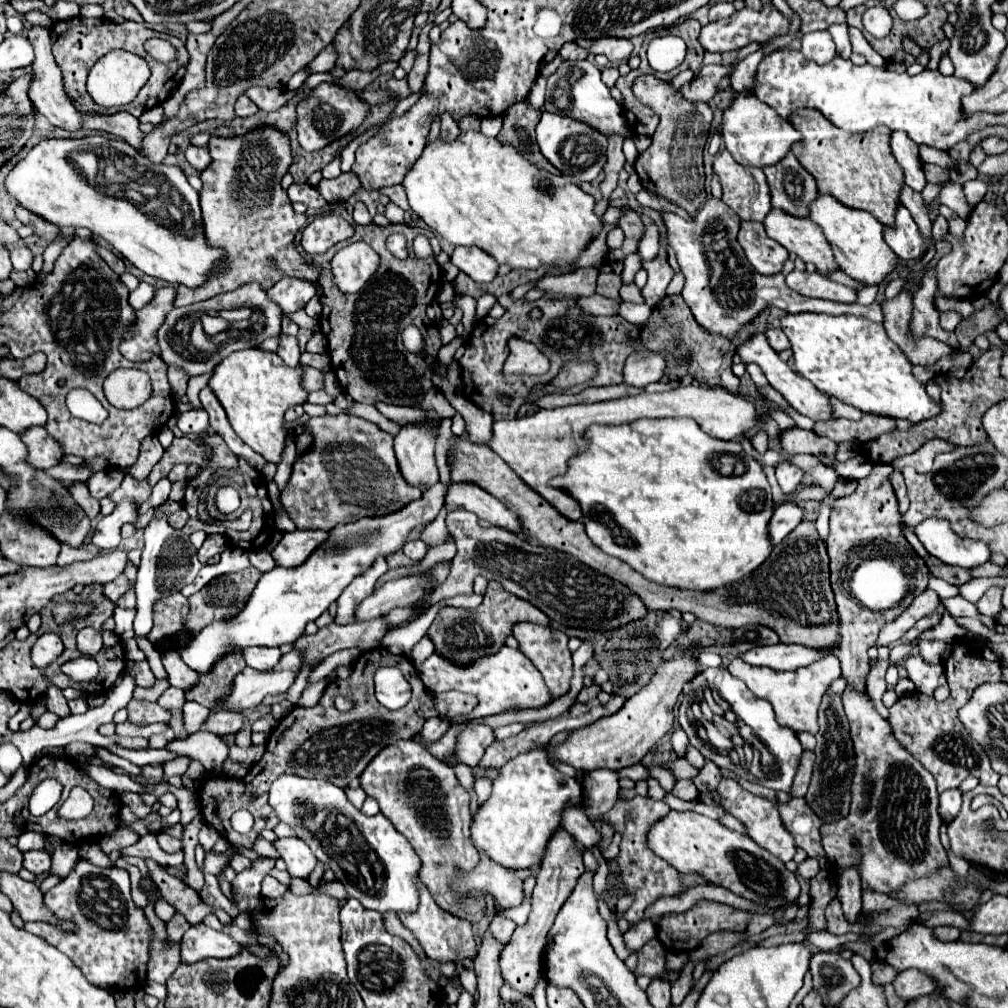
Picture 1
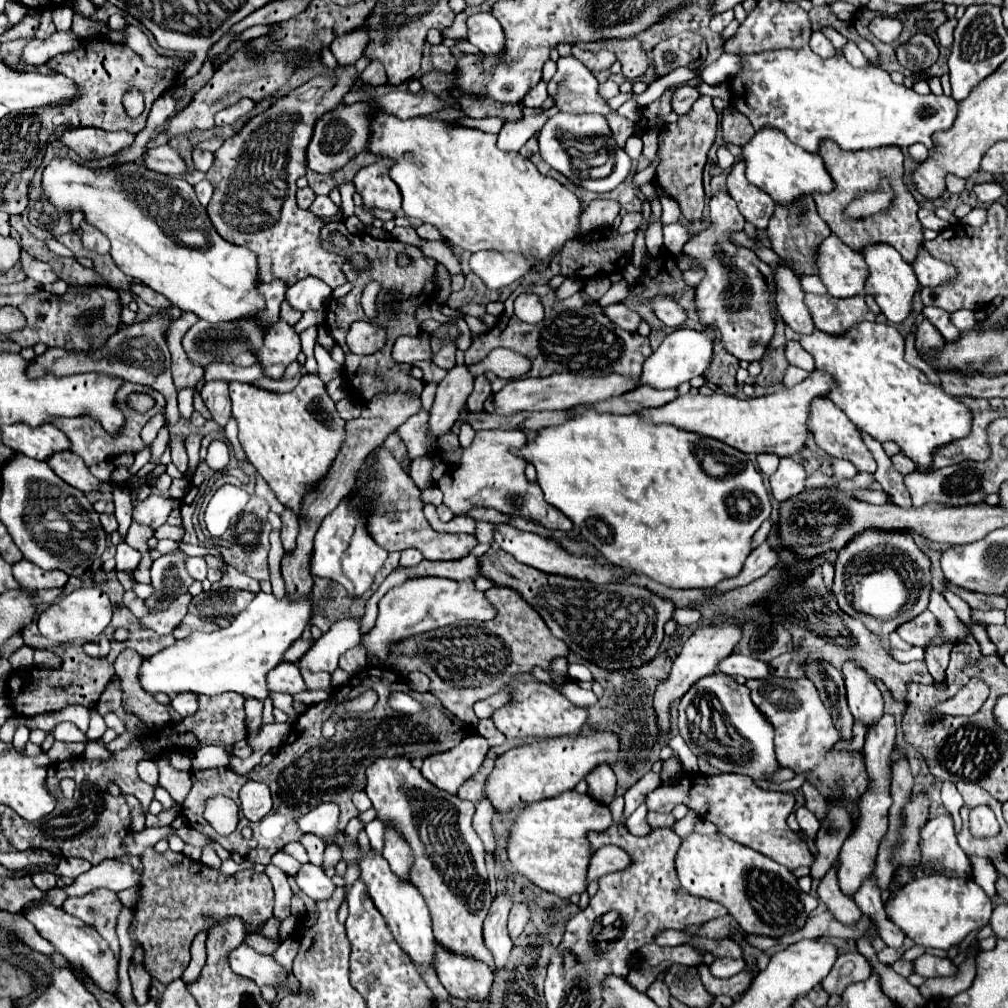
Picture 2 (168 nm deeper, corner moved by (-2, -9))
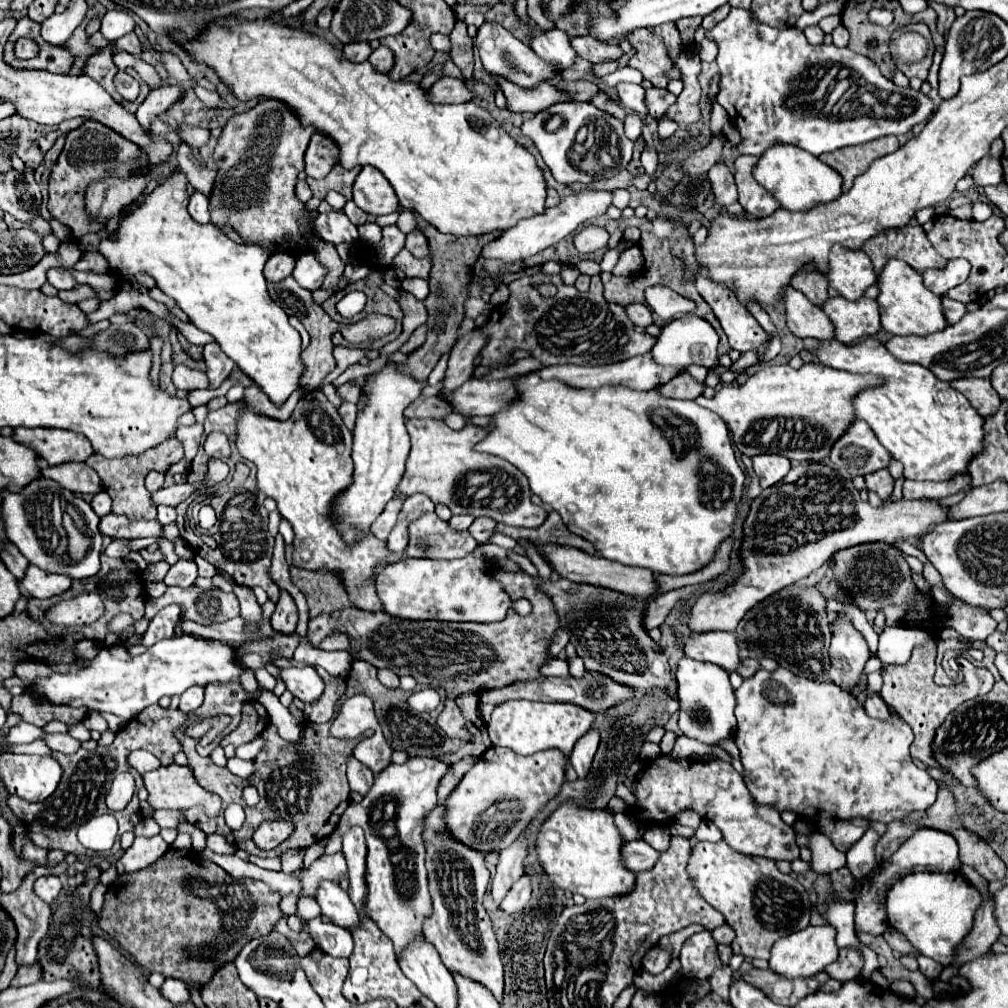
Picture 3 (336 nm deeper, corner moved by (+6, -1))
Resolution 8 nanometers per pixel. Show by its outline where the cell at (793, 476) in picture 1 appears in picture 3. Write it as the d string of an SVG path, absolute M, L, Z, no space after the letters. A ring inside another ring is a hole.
M755 455L751 461L753 461L753 469L755 469L763 489L781 481L791 467L789 459L781 457L781 455Z

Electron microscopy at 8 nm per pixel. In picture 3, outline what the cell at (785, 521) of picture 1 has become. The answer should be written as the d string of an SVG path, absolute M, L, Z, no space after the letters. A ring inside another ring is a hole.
M683 587L683 589L675 589L675 591L667 591L663 593L663 597L659 597L657 601L651 601L649 607L645 609L645 619L643 619L643 629L651 631L653 627L659 627L665 617L669 615L669 611L673 609L673 605L677 603L677 599L683 597L691 597L695 587Z

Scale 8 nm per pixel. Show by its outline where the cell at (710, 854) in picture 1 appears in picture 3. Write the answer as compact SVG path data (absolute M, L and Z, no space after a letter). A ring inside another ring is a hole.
M701 841L691 851L687 871L701 897L721 911L729 927L735 931L735 939L731 943L733 953L769 959L769 951L775 941L809 925L813 907L809 895L805 899L803 885L797 879L783 875L771 859L739 855L725 841Z

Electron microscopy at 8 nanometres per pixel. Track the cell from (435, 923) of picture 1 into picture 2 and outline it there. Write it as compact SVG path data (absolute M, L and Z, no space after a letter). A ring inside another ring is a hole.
M437 943L435 971L451 997L473 1001L489 997L493 971L487 969L483 961L475 961L475 957L459 957L459 953L449 953L449 949Z

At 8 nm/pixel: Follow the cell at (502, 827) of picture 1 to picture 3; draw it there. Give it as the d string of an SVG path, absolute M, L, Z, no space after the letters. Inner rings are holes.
M563 803L543 825L537 837L537 855L539 861L549 875L549 879L571 893L579 893L585 899L603 899L603 897L615 897L615 895L627 895L631 889L635 889L635 873L623 865L621 857L621 847L625 845L623 835L613 823L611 813L607 811L583 811L577 809L571 803Z

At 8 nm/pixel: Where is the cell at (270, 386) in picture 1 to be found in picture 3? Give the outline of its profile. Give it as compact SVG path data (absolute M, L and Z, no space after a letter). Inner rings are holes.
M311 391L307 393L295 407L291 419L287 421L275 421L269 417L255 415L247 405L241 409L239 425L237 425L239 437L237 447L239 453L253 461L257 465L257 487L267 497L273 497L277 501L277 509L283 519L287 519L293 527L295 539L293 539L293 567L307 569L307 571L331 571L339 575L341 585L349 593L349 599L355 607L361 611L379 613L383 611L383 603L377 597L375 591L375 567L379 563L399 563L405 559L405 553L391 553L387 549L385 541L379 541L375 535L363 537L363 541L357 541L355 545L347 545L343 537L339 537L339 529L335 529L335 523L331 521L331 501L351 485L353 475L353 461L351 461L351 441L353 435L349 435L349 429L343 425L337 409L327 401L323 391Z

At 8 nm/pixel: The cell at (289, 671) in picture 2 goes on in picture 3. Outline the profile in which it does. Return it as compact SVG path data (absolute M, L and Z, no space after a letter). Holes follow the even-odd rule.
M313 667L281 669L281 677L283 677L287 689L307 705L315 703L325 691L325 683Z

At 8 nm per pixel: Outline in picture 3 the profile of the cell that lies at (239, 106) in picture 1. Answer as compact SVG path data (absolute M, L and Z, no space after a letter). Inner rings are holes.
M197 85L197 87L195 87L195 93L197 93L197 97L199 97L207 107L217 107L219 95L217 95L215 91L207 91L207 89L203 89L201 85Z

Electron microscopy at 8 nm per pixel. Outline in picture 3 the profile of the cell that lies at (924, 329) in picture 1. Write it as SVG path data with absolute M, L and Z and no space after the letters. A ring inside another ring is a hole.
M943 297L943 313L947 317L949 323L957 323L963 319L963 315L967 313L967 305L949 297Z

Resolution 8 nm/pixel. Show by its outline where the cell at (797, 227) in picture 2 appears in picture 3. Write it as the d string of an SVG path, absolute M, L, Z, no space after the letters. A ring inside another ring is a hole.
M811 269L805 271L805 273L799 273L799 277L793 279L793 287L799 289L817 307L821 307L823 301L829 299L827 277L821 275L821 273L815 273Z

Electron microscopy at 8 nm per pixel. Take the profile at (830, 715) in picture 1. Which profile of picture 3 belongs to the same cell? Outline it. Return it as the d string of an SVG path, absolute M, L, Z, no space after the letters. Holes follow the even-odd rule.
M815 585L785 587L763 599L745 613L737 625L739 643L753 651L753 657L771 657L779 667L787 667L813 681L829 681L827 645L831 641L831 623L827 617L827 597Z

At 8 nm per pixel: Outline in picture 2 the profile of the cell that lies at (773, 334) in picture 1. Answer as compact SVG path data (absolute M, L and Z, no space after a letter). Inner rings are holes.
M787 341L787 345L785 345L785 357L787 357L787 361L791 365L801 367L801 369L805 369L809 373L815 369L813 357L805 349L801 349L801 345L797 341Z

